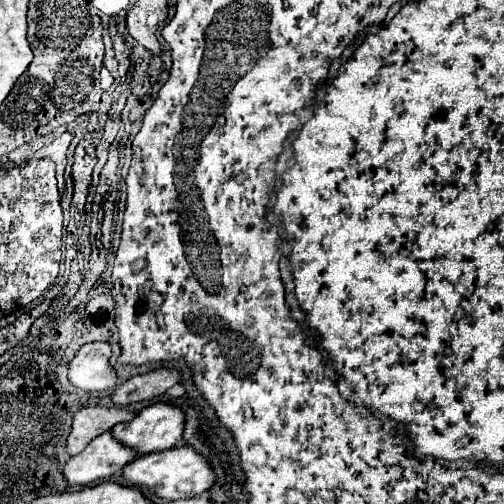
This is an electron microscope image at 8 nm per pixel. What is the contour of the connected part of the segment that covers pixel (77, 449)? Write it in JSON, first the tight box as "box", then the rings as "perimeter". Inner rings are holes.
{"box":[67,407,135,453],"perimeter":[[[87,407],[75,413],[71,433],[67,439],[67,453],[81,453],[95,437],[109,431],[113,425],[121,421],[133,419],[135,413],[125,409],[105,409],[105,407]]]}

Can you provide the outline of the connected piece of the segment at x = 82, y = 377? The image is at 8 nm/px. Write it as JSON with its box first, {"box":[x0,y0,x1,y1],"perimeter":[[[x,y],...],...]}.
{"box":[69,343,115,391],"perimeter":[[[109,343],[83,345],[69,363],[69,381],[83,391],[107,391],[115,387],[115,371],[109,365]]]}

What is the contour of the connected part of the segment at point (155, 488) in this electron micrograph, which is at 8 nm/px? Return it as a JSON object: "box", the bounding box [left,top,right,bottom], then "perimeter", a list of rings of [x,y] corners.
{"box":[123,445,215,501],"perimeter":[[[181,445],[181,447],[167,449],[167,451],[157,451],[157,453],[149,453],[143,457],[135,457],[131,463],[127,463],[127,467],[123,467],[123,479],[131,487],[153,491],[163,501],[179,501],[179,499],[205,493],[215,481],[215,475],[209,463],[205,461],[205,457],[201,457],[193,447]]]}

